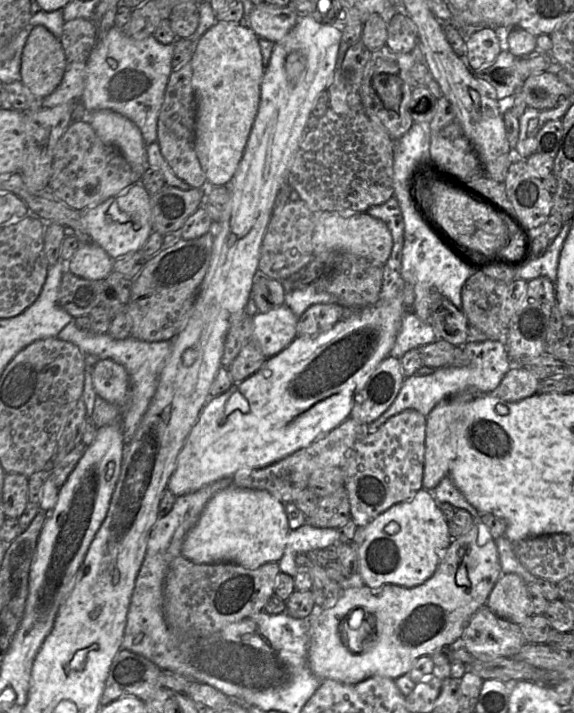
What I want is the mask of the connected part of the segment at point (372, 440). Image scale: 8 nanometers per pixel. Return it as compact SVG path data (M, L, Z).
M406 409L355 443L342 469L351 519L358 528L366 526L391 506L410 500L423 489L426 421L427 416L419 411Z

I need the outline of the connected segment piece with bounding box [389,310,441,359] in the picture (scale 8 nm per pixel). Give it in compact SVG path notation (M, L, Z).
M406 310L395 344L389 355L401 359L407 351L433 343L438 339L441 338L437 337L429 322L422 321L413 311Z

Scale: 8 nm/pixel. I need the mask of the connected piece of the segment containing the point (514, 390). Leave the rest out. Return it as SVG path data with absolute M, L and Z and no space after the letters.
M512 367L493 394L508 402L517 402L538 392L538 378L522 367Z

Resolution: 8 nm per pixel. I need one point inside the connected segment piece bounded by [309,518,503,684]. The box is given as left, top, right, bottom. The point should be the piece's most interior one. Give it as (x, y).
(409, 622)

